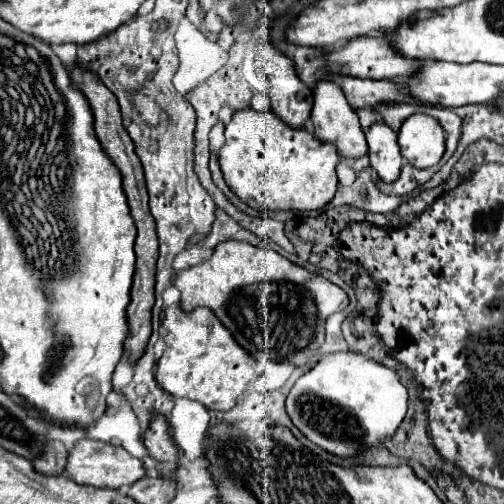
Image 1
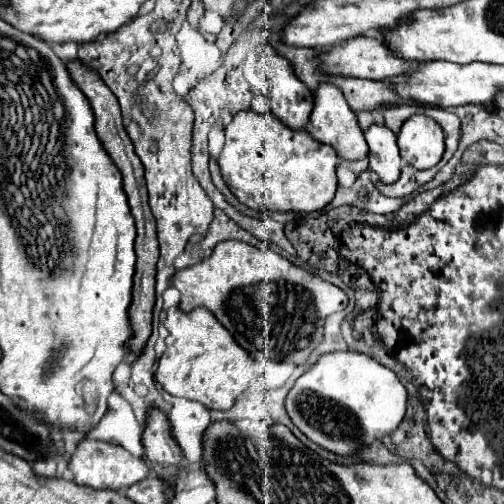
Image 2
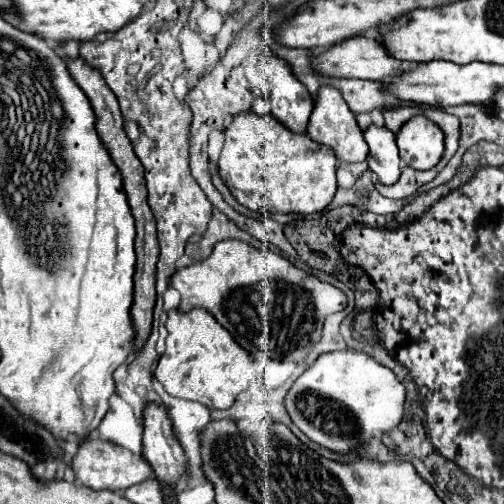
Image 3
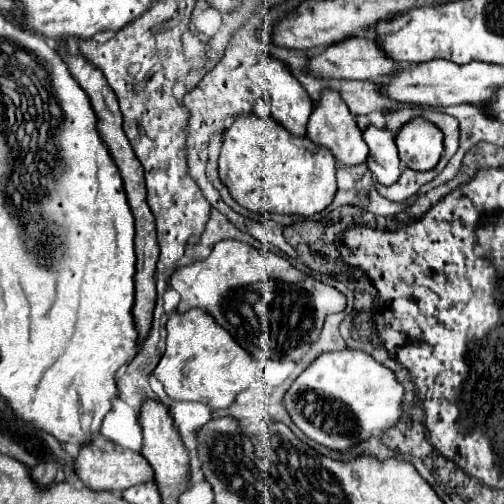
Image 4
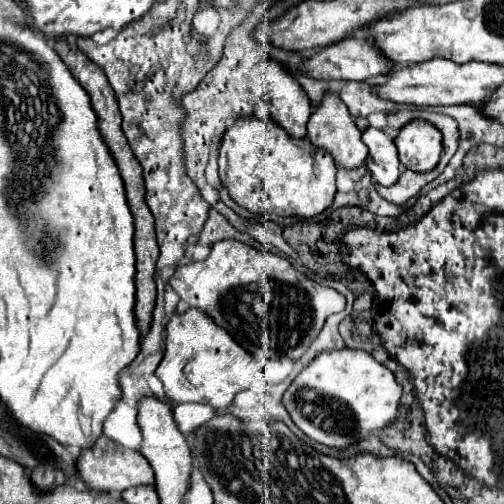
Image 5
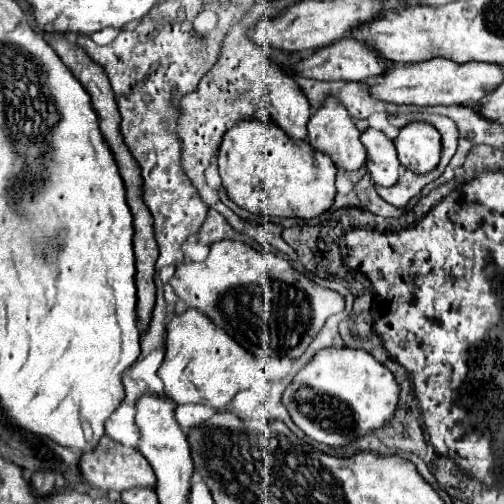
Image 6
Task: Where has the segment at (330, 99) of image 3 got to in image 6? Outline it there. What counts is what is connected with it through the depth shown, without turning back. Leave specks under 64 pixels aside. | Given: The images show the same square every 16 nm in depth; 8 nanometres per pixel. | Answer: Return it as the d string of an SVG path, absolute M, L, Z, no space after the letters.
M328 96L324 98L324 104L310 116L308 122L308 142L320 150L326 152L338 168L344 170L358 170L366 162L364 144L360 144L360 130L354 124L354 118L348 114L344 104L338 102L338 98Z

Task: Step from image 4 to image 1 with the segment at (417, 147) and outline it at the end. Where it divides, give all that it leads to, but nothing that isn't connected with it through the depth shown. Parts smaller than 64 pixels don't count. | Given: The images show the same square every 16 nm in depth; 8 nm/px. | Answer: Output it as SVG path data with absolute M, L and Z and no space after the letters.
M412 114L398 132L402 158L418 168L434 166L444 154L444 128L432 116Z

